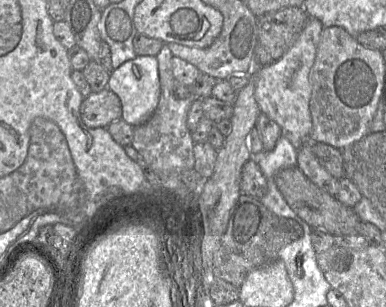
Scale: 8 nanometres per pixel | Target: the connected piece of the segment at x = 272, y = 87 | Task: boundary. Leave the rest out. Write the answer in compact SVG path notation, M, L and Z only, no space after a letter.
M310 17L293 46L276 62L263 67L254 67L255 99L260 111L275 121L282 129L308 139L312 131L310 113L311 69L315 61L320 35L324 26L315 17Z

